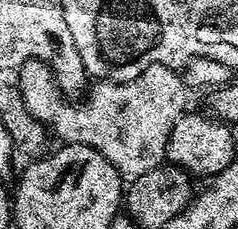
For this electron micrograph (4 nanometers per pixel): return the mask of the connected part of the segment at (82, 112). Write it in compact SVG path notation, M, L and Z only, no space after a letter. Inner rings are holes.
M28 60L21 67L17 85L27 110L52 135L54 132L65 144L86 144L99 150L125 182L135 181L139 174L147 174L147 170L155 170L163 163L171 126L187 108L184 79L174 69L158 64L147 66L131 82L94 83L82 104L73 104L77 102L61 91L52 70L41 60Z

